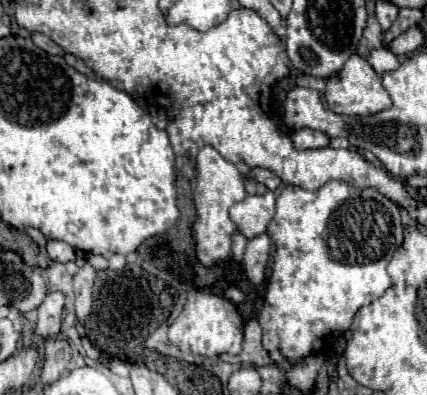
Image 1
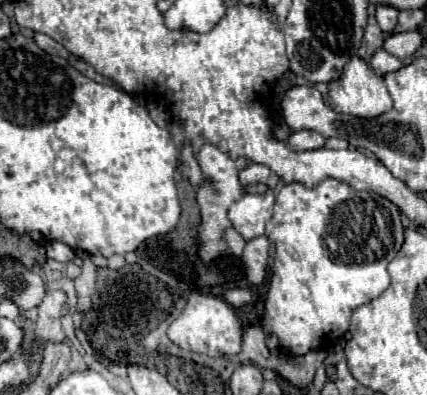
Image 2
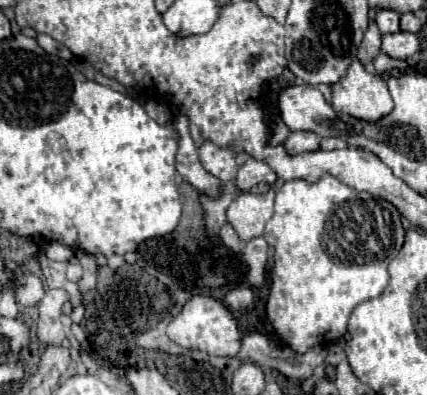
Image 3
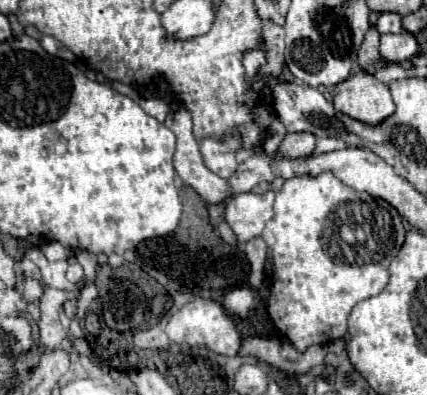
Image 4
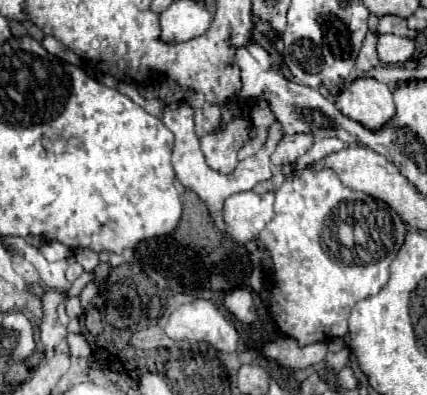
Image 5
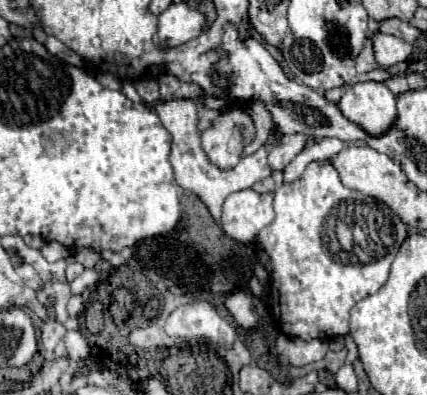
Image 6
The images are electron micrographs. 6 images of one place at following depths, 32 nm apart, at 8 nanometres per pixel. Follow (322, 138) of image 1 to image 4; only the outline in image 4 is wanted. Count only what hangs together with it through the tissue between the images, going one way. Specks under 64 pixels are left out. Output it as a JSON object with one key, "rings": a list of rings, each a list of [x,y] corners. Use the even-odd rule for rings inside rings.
{"rings":[[[296,132],[288,134],[278,150],[286,158],[298,158],[310,154],[314,148],[316,148],[316,136],[312,136],[310,132]]]}

